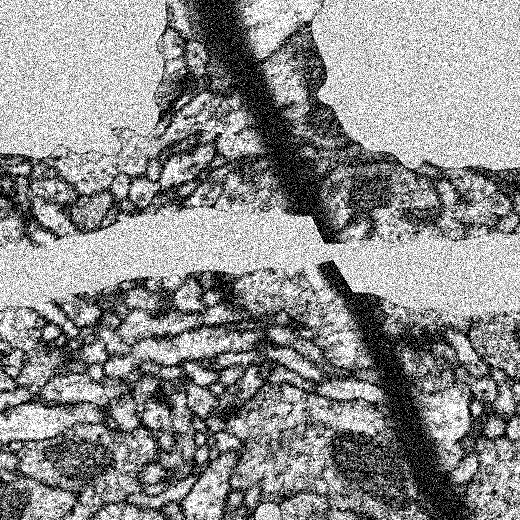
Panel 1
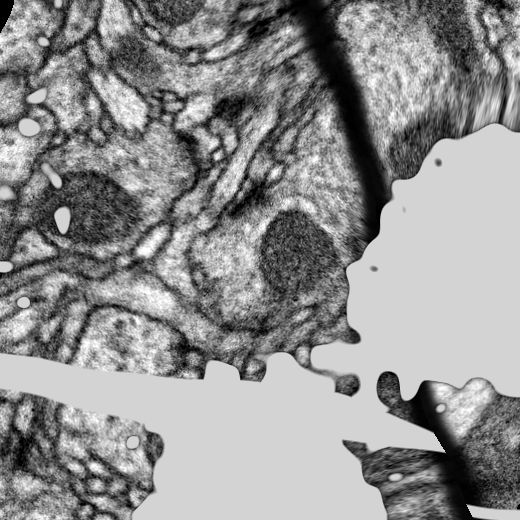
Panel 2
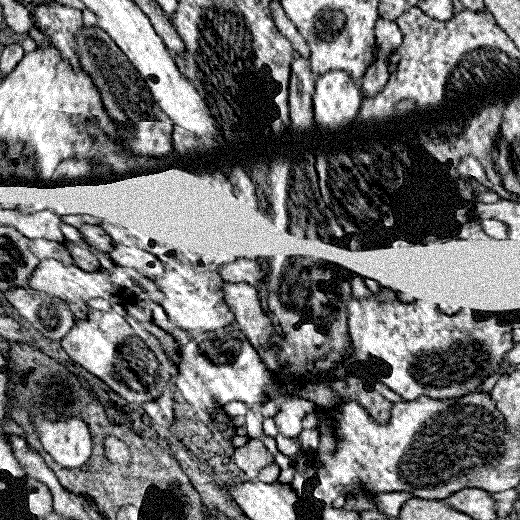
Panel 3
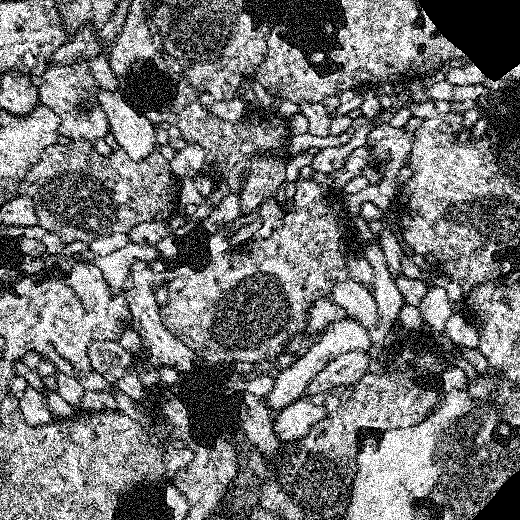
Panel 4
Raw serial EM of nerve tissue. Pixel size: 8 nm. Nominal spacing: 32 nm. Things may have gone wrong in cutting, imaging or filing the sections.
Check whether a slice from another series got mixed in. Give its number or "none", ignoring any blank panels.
3

